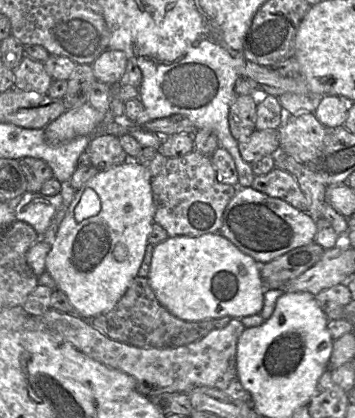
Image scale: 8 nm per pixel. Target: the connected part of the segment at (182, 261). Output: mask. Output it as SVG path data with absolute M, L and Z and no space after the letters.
M221 233L168 237L153 249L147 279L158 301L174 316L198 321L259 314L265 289L260 264Z

